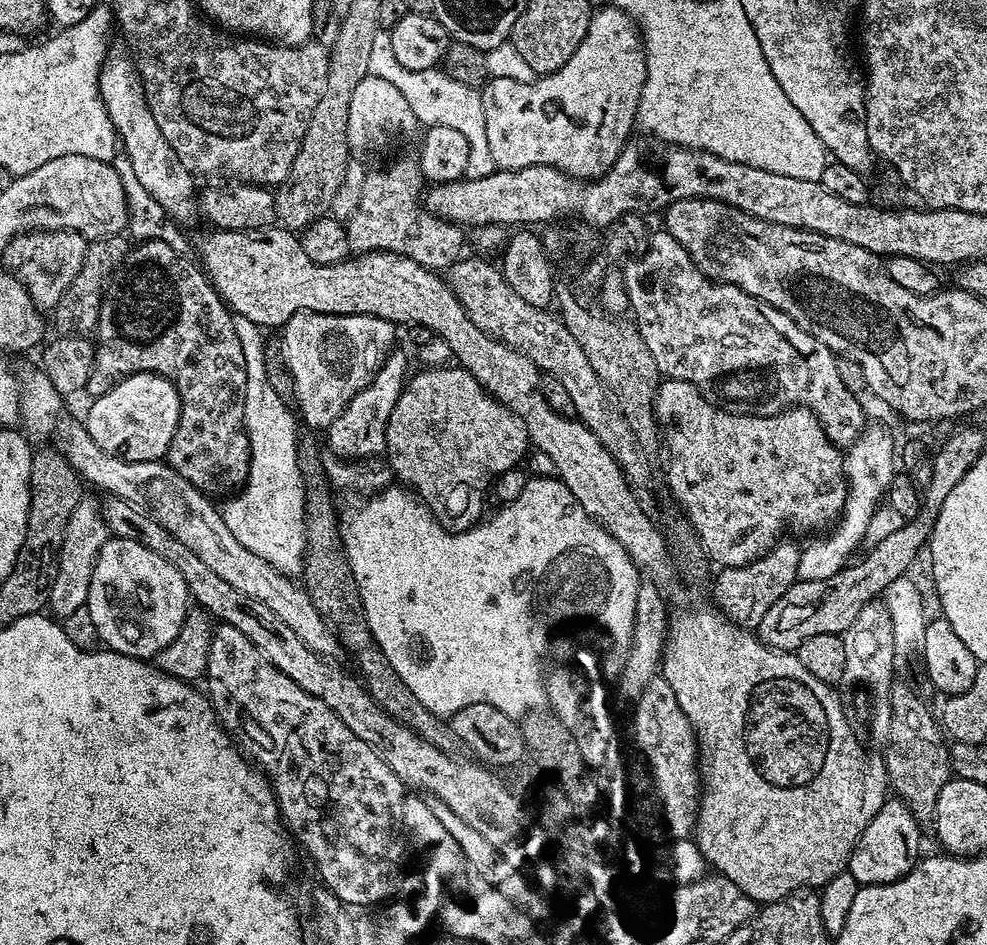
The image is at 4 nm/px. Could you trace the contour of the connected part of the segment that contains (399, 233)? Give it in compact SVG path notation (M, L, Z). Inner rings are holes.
M415 159L396 160L389 168L381 172L368 172L366 182L362 186L362 199L358 202L358 210L346 222L348 230L348 241L352 252L393 252L399 256L410 258L418 262L424 268L433 270L447 270L461 259L464 248L465 229L459 224L442 220L433 216L422 203L422 193L425 191L426 181L420 172L420 165Z

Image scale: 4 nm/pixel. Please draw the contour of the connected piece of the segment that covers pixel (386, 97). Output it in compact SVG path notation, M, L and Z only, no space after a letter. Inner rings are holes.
M368 74L358 82L347 118L347 144L353 159L366 160L368 156L378 156L388 151L402 136L417 128L418 121L398 88L384 78Z

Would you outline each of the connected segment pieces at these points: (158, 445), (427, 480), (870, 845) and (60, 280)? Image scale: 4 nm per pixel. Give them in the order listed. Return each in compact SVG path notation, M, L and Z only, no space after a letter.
M136 372L118 382L106 394L91 401L86 415L86 427L90 438L106 450L130 462L159 460L167 453L178 426L180 399L175 386L155 372Z
M441 366L425 367L423 369L425 372L418 373L416 377L413 375L405 384L403 392L401 392L396 405L390 413L389 424L386 426L386 459L388 458L386 464L387 467L392 469L395 479L399 481L403 487L415 493L418 499L431 510L432 516L443 528L454 532L464 532L481 519L480 511L484 508L484 496L486 500L486 493L489 491L492 481L495 480L498 474L515 468L521 463L520 459L522 459L527 452L530 452L530 441L528 439L526 426L517 418L515 412L512 412L506 404L495 400L466 369L459 366L451 366L452 368L440 367Z
M899 798L885 800L882 810L878 810L878 814L874 814L870 826L866 826L866 830L862 830L852 851L852 857L848 859L846 871L854 874L854 878L862 886L866 884L893 884L896 880L901 880L907 872L911 872L916 867L921 859L920 832L922 832L921 825L916 823L916 819L912 817L912 811L906 807L903 800Z
M37 230L15 236L2 254L2 264L24 283L24 288L37 308L52 310L62 298L66 286L74 282L74 274L82 270L82 258L86 254L88 245L89 241L78 232Z

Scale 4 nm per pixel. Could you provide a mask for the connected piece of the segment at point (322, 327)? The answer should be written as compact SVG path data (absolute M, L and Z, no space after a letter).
M299 312L288 319L282 325L282 339L286 364L290 366L290 374L294 374L294 404L298 409L299 419L303 423L305 420L312 428L327 430L342 414L347 403L371 382L383 366L384 360L393 351L392 339L395 338L396 332L397 329L392 323L377 316L335 316L321 312Z

